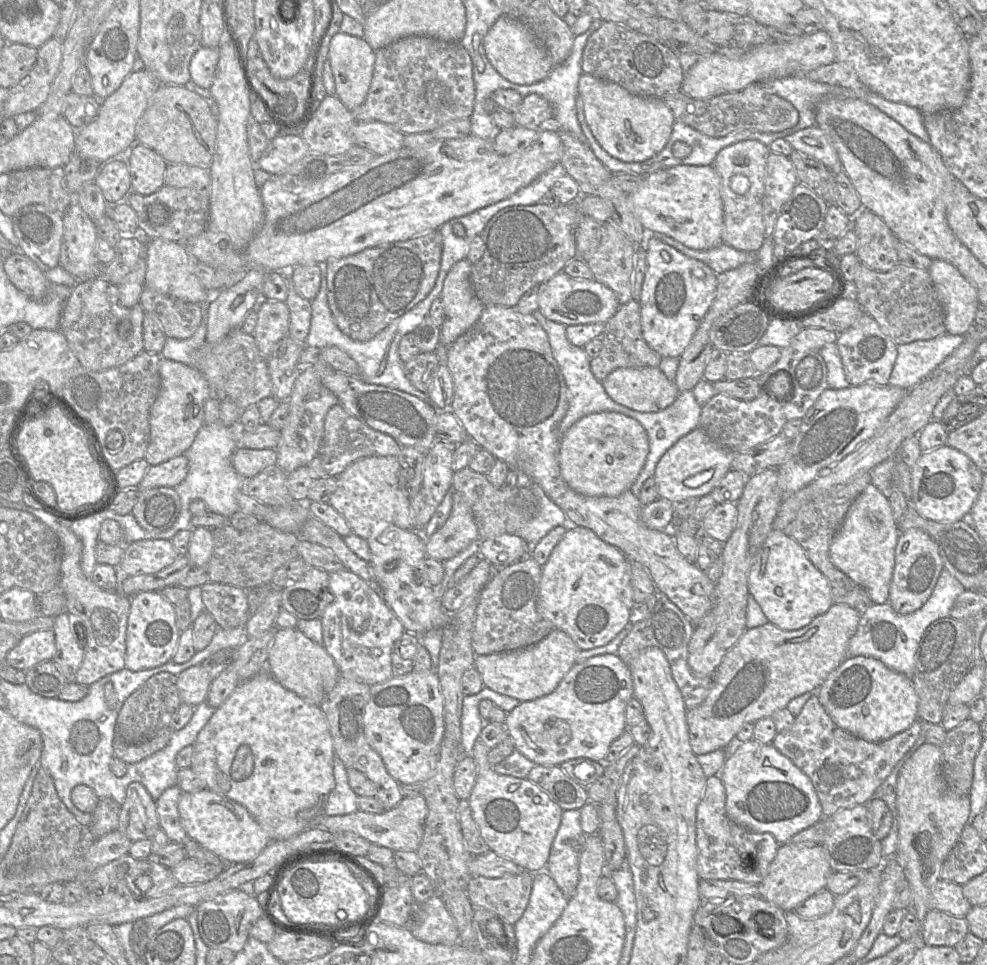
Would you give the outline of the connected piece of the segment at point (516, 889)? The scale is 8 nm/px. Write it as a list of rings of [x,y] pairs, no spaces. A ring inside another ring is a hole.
[[[522,871],[501,878],[474,876],[467,888],[473,908],[495,913],[502,921],[515,925],[530,899],[534,875]]]

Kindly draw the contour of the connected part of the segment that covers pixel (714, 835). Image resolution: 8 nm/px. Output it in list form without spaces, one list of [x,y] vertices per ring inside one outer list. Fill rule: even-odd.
[[[720,775],[709,777],[697,808],[697,873],[701,880],[737,880],[759,884],[766,876],[781,844],[769,833],[758,833],[729,818],[726,789]]]

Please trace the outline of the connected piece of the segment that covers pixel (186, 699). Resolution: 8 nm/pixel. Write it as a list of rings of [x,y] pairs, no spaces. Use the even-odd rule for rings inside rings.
[[[202,664],[182,671],[177,679],[181,702],[194,708],[205,702],[212,681],[213,679]]]

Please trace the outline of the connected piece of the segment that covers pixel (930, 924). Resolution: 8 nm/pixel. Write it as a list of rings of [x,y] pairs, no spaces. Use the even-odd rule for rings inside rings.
[[[931,909],[921,923],[921,937],[924,945],[954,947],[969,933],[965,917]]]

